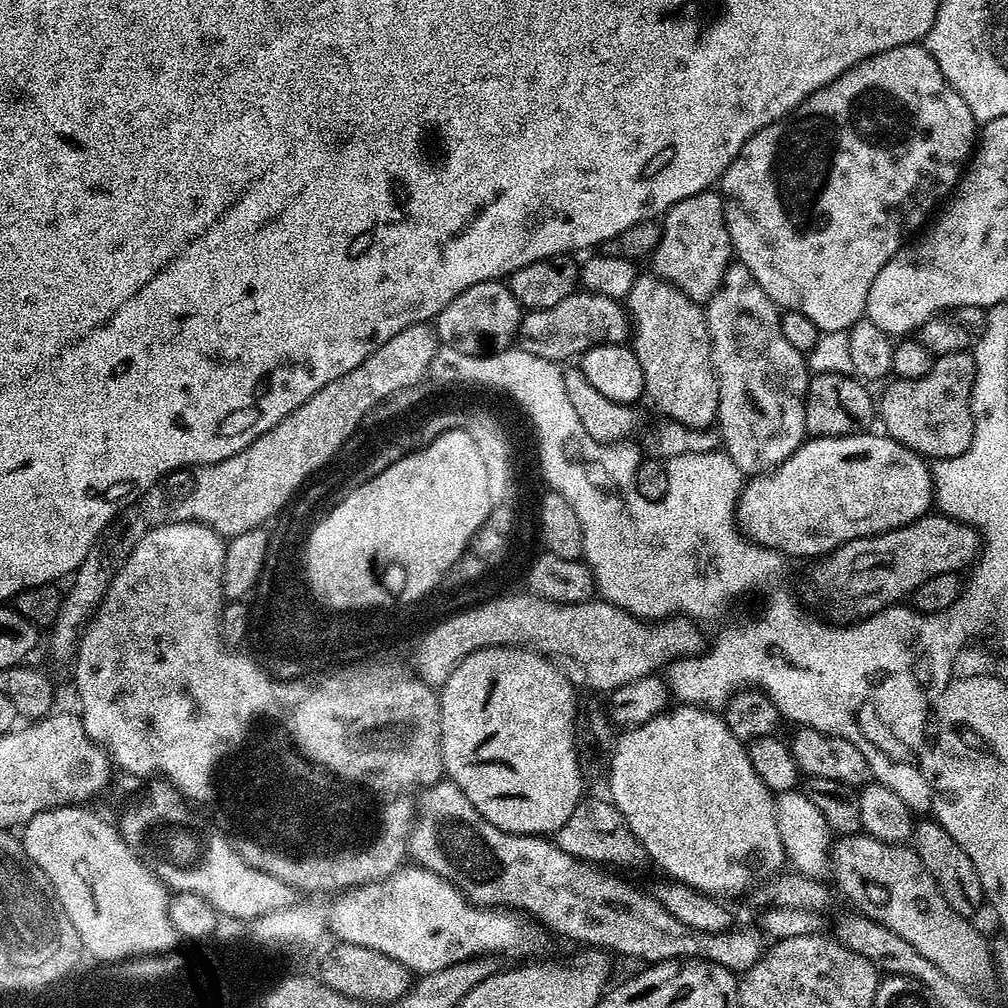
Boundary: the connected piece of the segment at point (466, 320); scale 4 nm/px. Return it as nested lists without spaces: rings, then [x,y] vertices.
[[[503,279],[483,280],[458,294],[446,305],[434,321],[441,345],[479,356],[503,350],[517,339],[522,309]]]

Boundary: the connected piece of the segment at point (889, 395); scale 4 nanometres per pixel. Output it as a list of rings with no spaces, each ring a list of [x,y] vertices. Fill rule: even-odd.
[[[971,351],[948,352],[945,356],[936,356],[932,361],[932,369],[930,374],[922,374],[922,378],[914,378],[913,380],[893,379],[892,385],[885,390],[881,396],[878,396],[878,420],[884,423],[883,431],[892,439],[898,441],[902,446],[906,446],[910,450],[914,450],[920,456],[927,458],[929,461],[945,460],[946,458],[954,458],[958,454],[962,454],[970,446],[972,435],[974,434],[974,426],[972,425],[972,415],[970,414],[970,394],[974,390],[974,358]]]

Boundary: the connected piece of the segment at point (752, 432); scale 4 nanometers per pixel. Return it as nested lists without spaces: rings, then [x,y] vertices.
[[[739,262],[729,263],[716,293],[708,299],[704,317],[708,323],[712,365],[718,378],[718,414],[716,424],[720,428],[723,451],[734,462],[737,473],[751,478],[761,472],[771,472],[786,458],[795,455],[806,439],[808,430],[808,381],[810,369],[805,353],[794,350],[782,334],[780,318],[782,312],[777,308],[766,290],[758,286],[754,274]]]

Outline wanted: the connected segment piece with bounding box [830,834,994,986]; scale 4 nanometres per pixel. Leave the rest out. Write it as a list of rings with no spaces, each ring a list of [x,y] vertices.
[[[867,834],[840,836],[831,845],[830,876],[836,879],[835,891],[841,892],[855,911],[894,930],[954,982],[969,986],[993,983],[989,941],[984,941],[971,919],[959,916],[942,898],[938,882],[930,878],[930,870],[922,866],[922,858],[910,846],[887,844]]]

